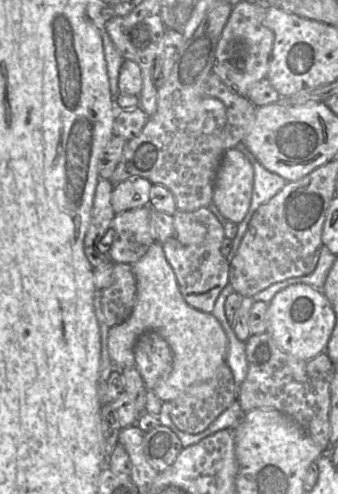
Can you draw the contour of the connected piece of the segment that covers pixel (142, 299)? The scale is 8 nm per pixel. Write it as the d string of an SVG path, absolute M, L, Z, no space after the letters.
M154 241L142 258L129 265L136 277L136 303L124 323L109 329L109 357L116 369L135 367L134 347L138 338L148 331L159 333L173 352L173 365L170 373L153 391L162 402L170 402L214 375L226 360L228 341L221 324L212 313L194 309L184 300L162 243Z

